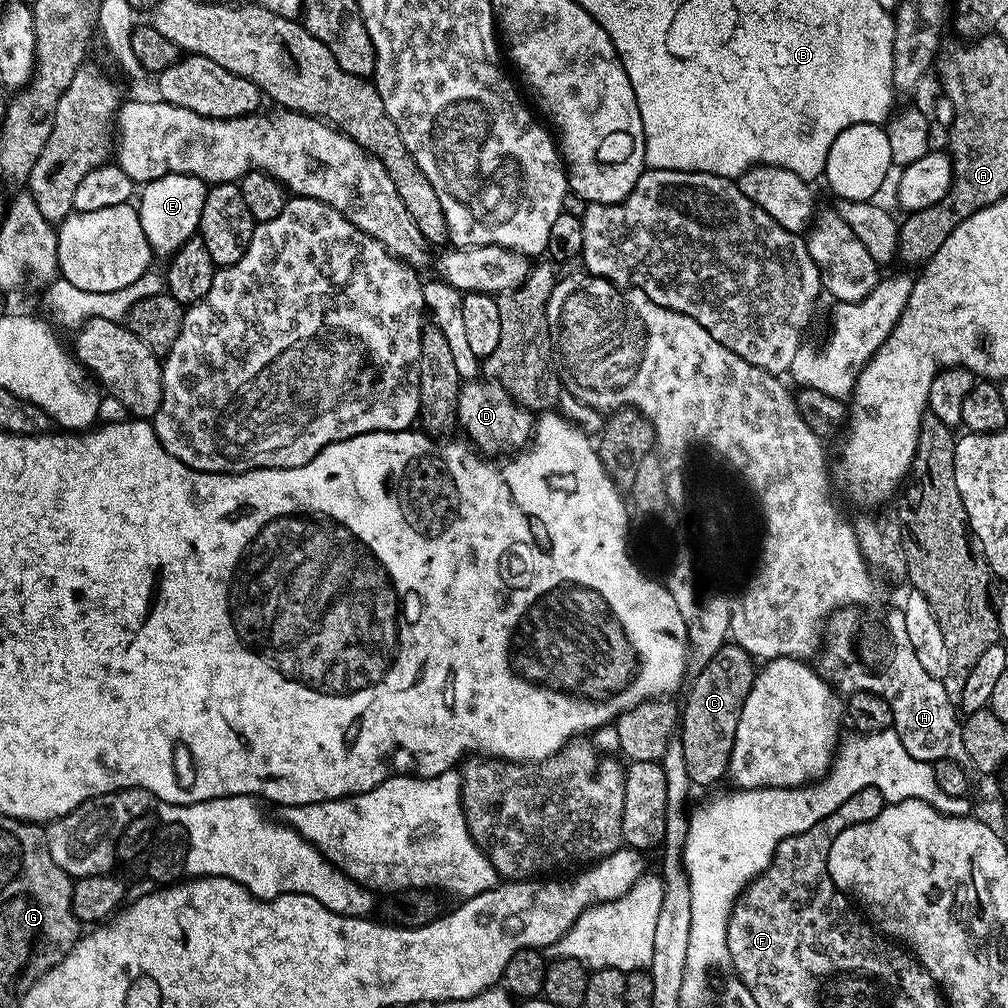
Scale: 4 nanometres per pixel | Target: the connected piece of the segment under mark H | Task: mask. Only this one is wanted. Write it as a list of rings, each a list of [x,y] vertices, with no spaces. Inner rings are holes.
[[[842,607],[829,616],[823,647],[818,653],[820,676],[841,693],[873,692],[886,698],[890,710],[894,710],[895,732],[907,754],[929,762],[950,758],[967,765],[957,705],[946,694],[943,680],[926,674],[918,662],[918,654],[914,654],[914,646],[906,635],[903,611],[899,607],[872,607]]]

